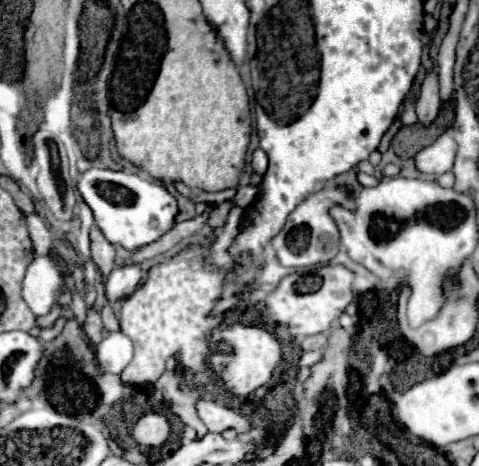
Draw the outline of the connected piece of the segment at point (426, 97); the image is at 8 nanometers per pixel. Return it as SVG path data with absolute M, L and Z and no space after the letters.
M435 73L427 75L427 79L423 81L415 109L417 109L417 123L421 123L423 127L429 127L437 119L441 109L441 99L439 99L439 81Z

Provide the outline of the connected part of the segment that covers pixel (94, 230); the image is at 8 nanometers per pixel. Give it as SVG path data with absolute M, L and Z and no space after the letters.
M91 227L91 257L99 265L103 275L111 273L115 255L117 255L115 247L105 239L105 235L101 235L101 229L99 227Z

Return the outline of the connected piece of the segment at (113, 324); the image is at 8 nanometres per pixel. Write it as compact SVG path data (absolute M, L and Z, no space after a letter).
M105 305L105 309L103 309L101 315L103 315L103 325L105 325L107 331L119 331L119 321L113 315L113 311L109 309L109 305Z

